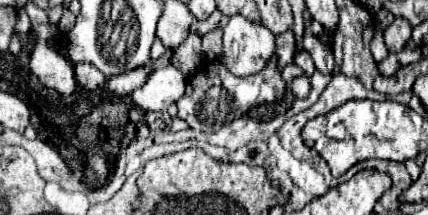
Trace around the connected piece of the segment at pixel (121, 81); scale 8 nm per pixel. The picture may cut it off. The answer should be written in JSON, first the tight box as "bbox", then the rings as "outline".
{"bbox":[106,54,170,96],"outline":[[[164,54],[162,58],[158,58],[156,62],[152,62],[150,66],[142,66],[142,68],[136,68],[136,70],[128,70],[128,72],[122,72],[118,76],[110,76],[106,80],[106,88],[114,94],[120,94],[120,96],[126,96],[126,94],[132,94],[136,88],[140,88],[148,74],[154,72],[156,68],[162,68],[162,66],[168,66],[170,60],[168,60],[168,54]]]}

